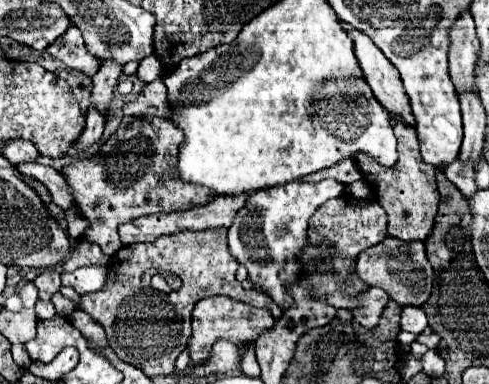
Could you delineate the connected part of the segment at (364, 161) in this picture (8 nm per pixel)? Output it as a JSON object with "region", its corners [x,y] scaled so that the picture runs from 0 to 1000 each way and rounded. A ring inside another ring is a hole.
{"region":[[[800,305],[800,315],[804,315],[804,336],[808,336],[808,352],[816,367],[816,383],[812,383],[816,424],[812,424],[812,435],[787,440],[783,430],[771,430],[771,419],[746,409],[742,398],[738,398],[738,409],[726,409],[726,419],[730,419],[730,435],[742,445],[751,482],[759,487],[775,534],[796,560],[796,612],[812,617],[828,633],[840,633],[840,628],[865,633],[885,596],[894,534],[898,534],[898,497],[894,497],[894,477],[890,477],[890,435],[873,430],[861,414],[849,336],[840,336],[836,326],[828,326],[812,305]]]}

